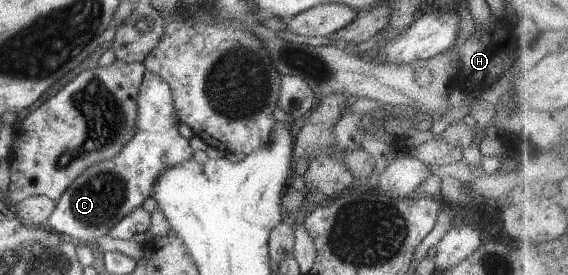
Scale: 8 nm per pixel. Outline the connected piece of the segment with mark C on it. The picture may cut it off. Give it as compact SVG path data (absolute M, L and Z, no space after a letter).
M146 70L138 94L137 130L133 140L111 160L90 166L77 177L56 202L46 227L80 240L81 244L95 239L105 241L111 228L152 196L153 185L163 170L194 156L191 144L178 131L180 123L170 86L158 74Z

